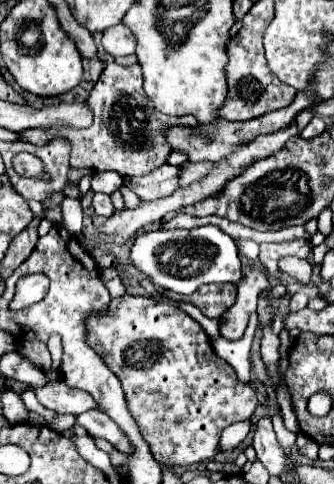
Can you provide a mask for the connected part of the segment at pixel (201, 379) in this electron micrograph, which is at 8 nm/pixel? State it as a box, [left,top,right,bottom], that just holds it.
[86,295,256,467]

